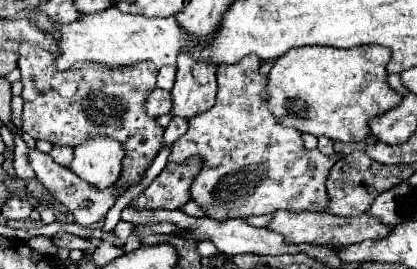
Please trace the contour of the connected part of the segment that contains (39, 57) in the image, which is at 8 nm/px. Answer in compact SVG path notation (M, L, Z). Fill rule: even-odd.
M22 42L18 48L22 70L22 132L30 134L34 140L48 140L54 146L78 146L78 142L86 142L86 138L94 134L108 134L108 138L116 138L126 150L126 158L122 160L122 178L126 178L126 186L118 190L122 196L130 186L136 186L156 154L162 150L162 130L154 118L150 118L144 110L146 98L156 88L156 72L150 62L130 66L130 70L106 70L106 66L94 66L94 62L86 62L86 66L74 66L74 70L54 70L54 52L44 46L30 46L30 42Z

